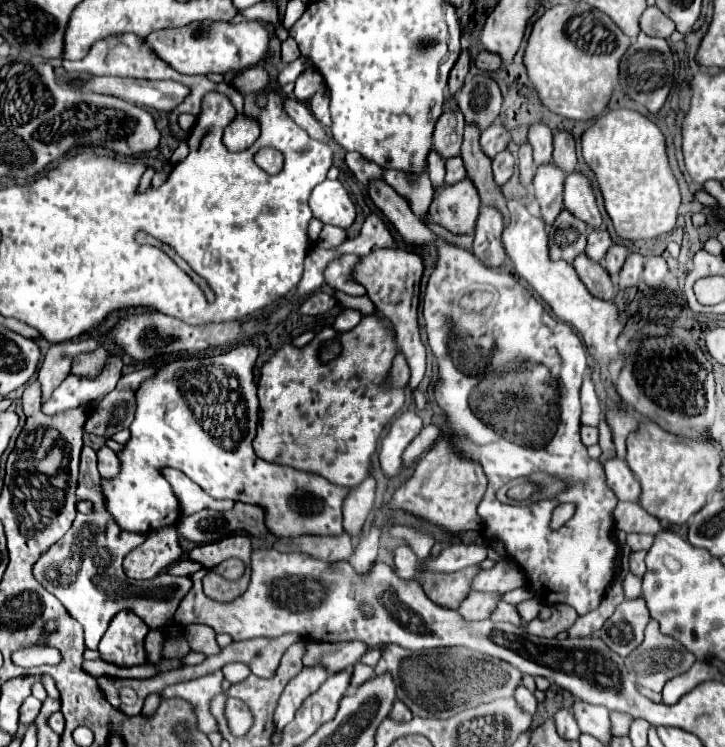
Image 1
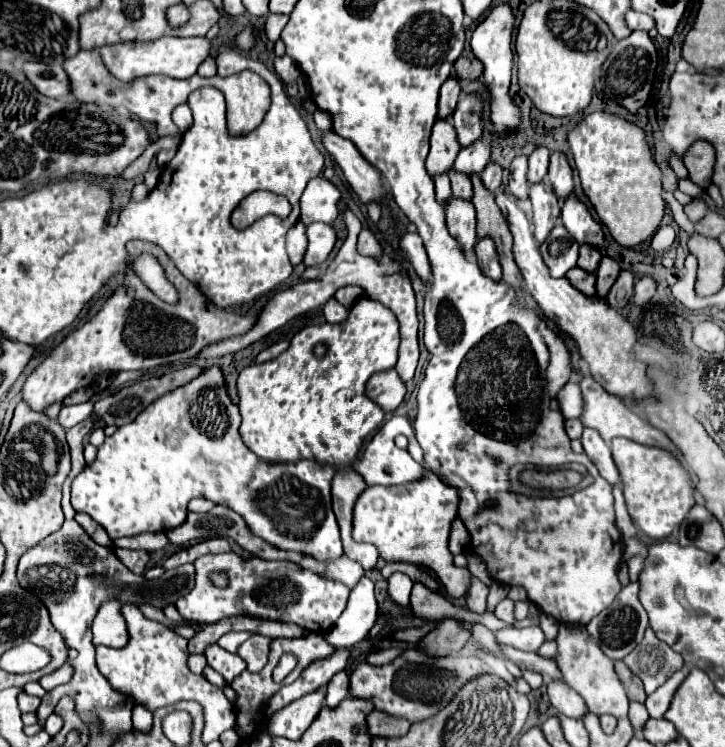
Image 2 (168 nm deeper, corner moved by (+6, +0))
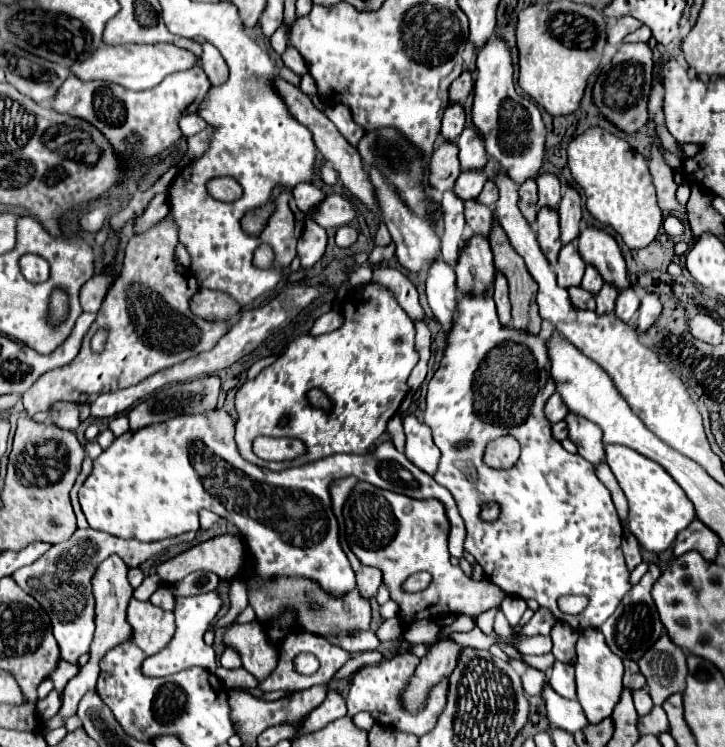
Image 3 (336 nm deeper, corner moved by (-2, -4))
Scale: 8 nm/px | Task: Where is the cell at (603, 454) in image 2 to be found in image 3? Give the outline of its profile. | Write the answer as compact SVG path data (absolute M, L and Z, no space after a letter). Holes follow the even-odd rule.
M568 414L566 422L568 422L568 438L578 446L578 454L582 454L594 464L602 464L606 456L600 426L584 418L576 418L576 414Z

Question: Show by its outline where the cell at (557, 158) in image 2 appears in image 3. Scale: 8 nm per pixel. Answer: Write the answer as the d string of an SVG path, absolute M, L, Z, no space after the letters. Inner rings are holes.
M566 186L564 196L558 204L558 214L560 214L560 228L562 228L562 242L568 244L572 240L578 238L580 232L580 218L582 218L582 210L580 210L580 196L574 190L574 186Z

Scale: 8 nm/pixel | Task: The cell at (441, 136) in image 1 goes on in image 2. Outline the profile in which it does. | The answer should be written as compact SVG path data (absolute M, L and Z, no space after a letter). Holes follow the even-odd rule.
M436 120L430 136L430 154L426 158L426 170L430 176L448 172L460 152L458 138L450 120Z

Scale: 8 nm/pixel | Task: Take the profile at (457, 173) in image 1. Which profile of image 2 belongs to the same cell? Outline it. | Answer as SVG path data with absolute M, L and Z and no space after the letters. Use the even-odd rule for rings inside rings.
M456 170L448 172L450 182L452 182L452 192L456 198L464 198L464 200L472 200L472 182L468 176L458 174Z

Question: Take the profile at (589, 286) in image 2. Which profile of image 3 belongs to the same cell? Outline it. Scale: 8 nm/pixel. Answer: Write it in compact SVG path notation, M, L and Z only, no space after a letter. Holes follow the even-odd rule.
M572 286L568 292L570 292L570 298L572 298L574 306L586 308L586 310L594 310L596 308L596 296L592 292L584 290L582 286Z

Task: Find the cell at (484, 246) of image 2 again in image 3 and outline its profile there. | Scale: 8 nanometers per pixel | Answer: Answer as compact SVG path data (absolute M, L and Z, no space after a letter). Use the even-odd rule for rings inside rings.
M496 272L494 280L494 302L502 324L510 324L510 300L508 300L508 282L502 272Z

